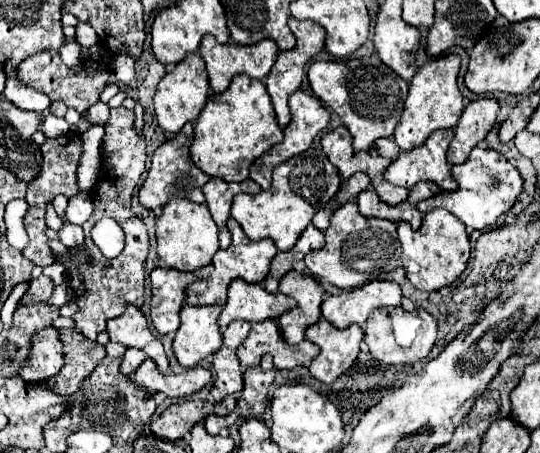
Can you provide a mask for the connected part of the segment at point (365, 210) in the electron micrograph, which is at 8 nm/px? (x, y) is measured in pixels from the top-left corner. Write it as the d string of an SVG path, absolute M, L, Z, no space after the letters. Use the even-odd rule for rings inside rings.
M373 190L361 192L357 196L357 206L359 206L359 212L367 218L373 216L373 218L385 218L385 220L393 220L393 222L401 220L401 210L379 200L379 196Z

